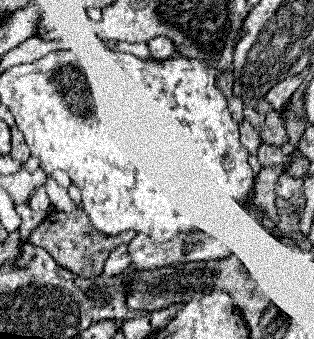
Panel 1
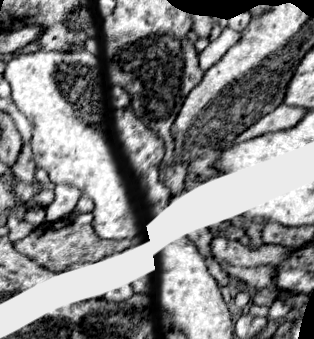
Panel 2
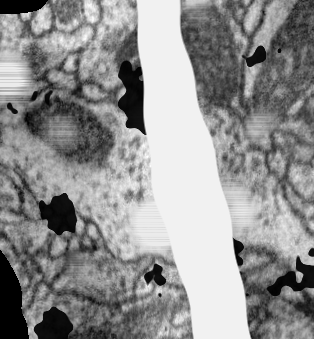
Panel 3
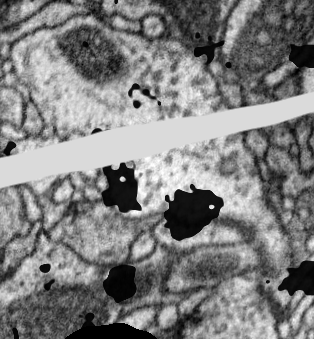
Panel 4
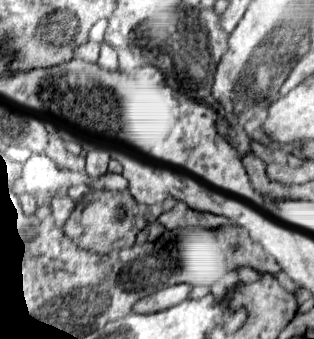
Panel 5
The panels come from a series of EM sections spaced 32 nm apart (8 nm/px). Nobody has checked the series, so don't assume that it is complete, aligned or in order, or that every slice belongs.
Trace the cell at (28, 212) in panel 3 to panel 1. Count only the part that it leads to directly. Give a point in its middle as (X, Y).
(20, 150)

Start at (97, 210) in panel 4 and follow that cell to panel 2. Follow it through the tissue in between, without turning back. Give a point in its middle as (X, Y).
(65, 247)

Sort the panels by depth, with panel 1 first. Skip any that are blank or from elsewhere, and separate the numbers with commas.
1, 4, 3, 2, 5

